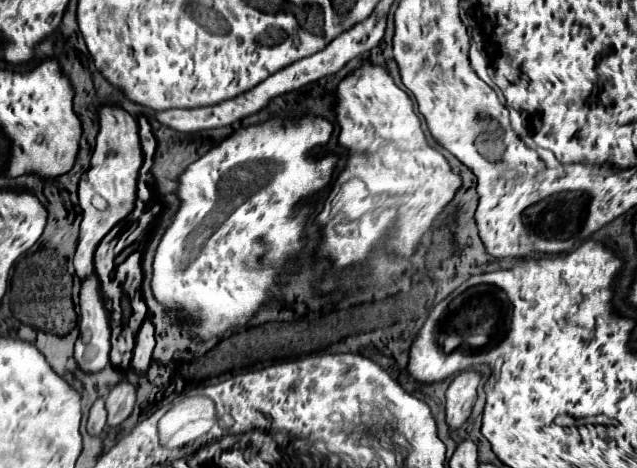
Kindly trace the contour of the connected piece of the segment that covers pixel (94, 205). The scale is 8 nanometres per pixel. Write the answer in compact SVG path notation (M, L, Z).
M103 102L99 106L97 146L91 156L91 166L81 176L79 182L79 204L83 208L83 222L81 222L81 234L75 252L75 270L81 280L89 276L89 272L93 272L93 256L103 236L133 210L141 164L143 164L143 156L141 156L141 144L137 134L137 120L121 106Z

